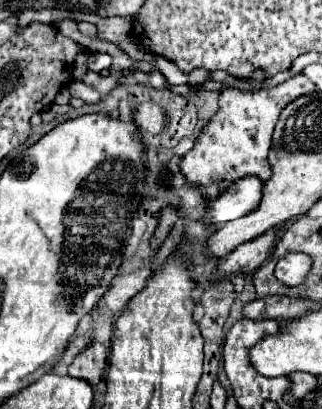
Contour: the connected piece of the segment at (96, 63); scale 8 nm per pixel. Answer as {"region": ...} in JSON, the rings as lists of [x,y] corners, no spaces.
{"region":[[[90,54],[90,62],[88,62],[88,70],[100,72],[104,68],[110,68],[112,64],[112,56],[108,54]]]}

